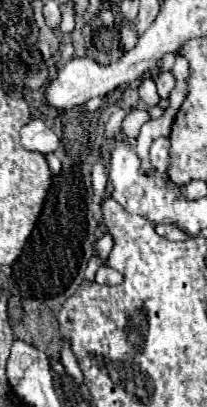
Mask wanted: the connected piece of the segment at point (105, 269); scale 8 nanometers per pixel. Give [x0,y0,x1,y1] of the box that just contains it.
[96,266,122,284]

